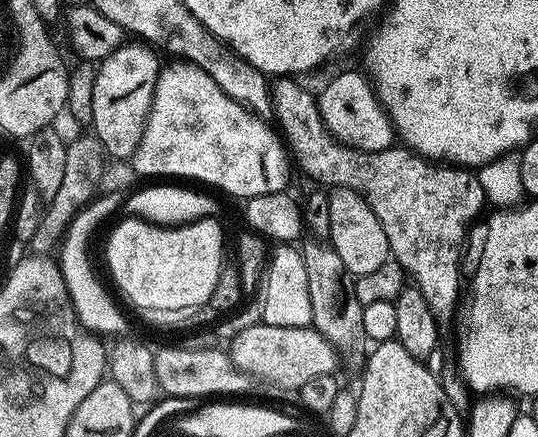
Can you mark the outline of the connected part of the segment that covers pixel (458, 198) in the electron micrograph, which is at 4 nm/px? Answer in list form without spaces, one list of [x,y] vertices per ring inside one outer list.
[[[276,77],[270,83],[270,111],[276,114],[275,126],[290,152],[291,158],[309,175],[317,179],[317,184],[329,188],[348,187],[363,195],[370,209],[378,217],[382,229],[386,229],[386,241],[391,258],[399,263],[411,282],[426,297],[430,313],[434,313],[437,324],[445,325],[456,311],[456,302],[460,299],[460,254],[464,251],[464,238],[468,235],[468,226],[486,207],[482,193],[480,176],[475,170],[455,165],[441,165],[439,162],[425,159],[415,151],[409,151],[403,145],[393,145],[381,151],[362,151],[359,147],[348,147],[339,143],[328,130],[320,117],[320,106],[315,94],[291,77]]]

